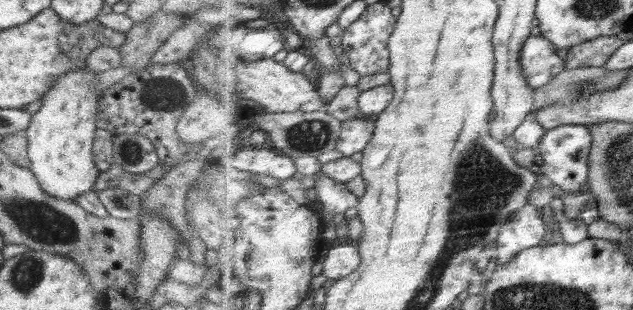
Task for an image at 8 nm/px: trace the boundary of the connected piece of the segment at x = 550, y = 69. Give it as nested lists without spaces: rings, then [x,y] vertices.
[[[542,35],[528,39],[520,64],[532,88],[538,89],[548,85],[568,69],[567,61],[558,55],[558,51],[558,47]]]

